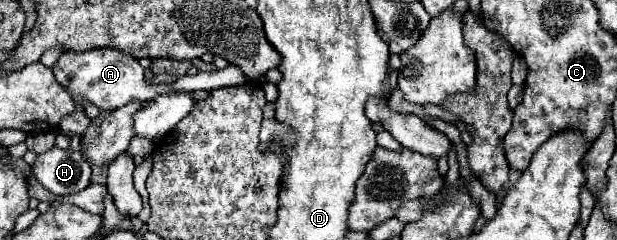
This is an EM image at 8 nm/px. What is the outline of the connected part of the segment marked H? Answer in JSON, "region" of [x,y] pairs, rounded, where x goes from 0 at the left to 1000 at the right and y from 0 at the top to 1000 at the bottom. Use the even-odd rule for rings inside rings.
{"region":[[[83,617],[53,675],[53,733],[86,808],[112,817],[144,775],[147,692],[131,633]]]}

